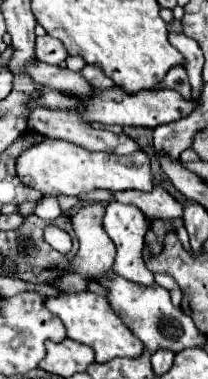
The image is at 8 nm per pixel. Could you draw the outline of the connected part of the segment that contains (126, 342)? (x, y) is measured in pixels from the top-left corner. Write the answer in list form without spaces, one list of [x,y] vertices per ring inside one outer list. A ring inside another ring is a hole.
[[[84,291],[84,293],[78,293],[78,295],[60,295],[60,297],[48,297],[46,301],[46,307],[58,315],[66,327],[66,333],[70,339],[78,341],[78,343],[84,343],[88,347],[94,349],[96,353],[96,361],[98,363],[106,363],[110,359],[116,359],[116,357],[130,357],[130,359],[136,359],[142,355],[144,351],[144,345],[142,341],[122,323],[122,319],[112,311],[110,303],[106,301],[106,297],[100,297],[100,295],[94,295],[90,291]]]

